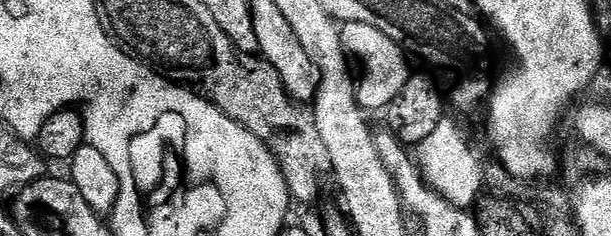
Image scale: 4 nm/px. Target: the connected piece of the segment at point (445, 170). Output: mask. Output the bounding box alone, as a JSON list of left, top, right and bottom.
[415,119,485,210]

